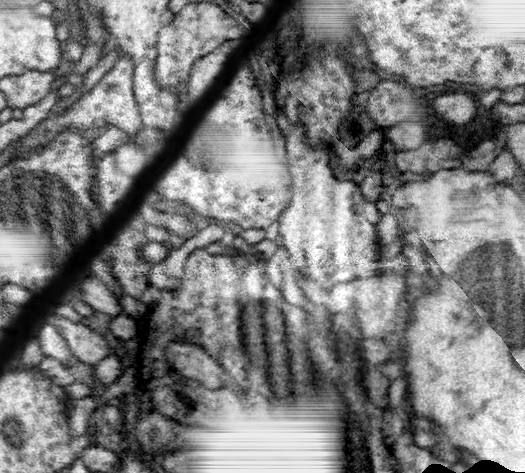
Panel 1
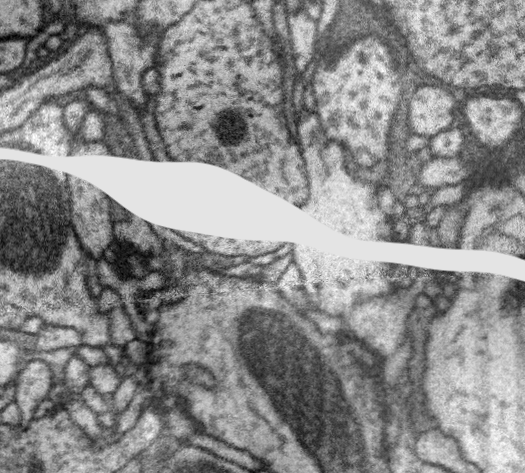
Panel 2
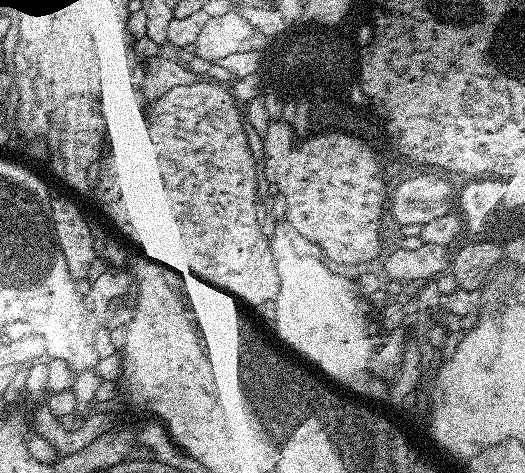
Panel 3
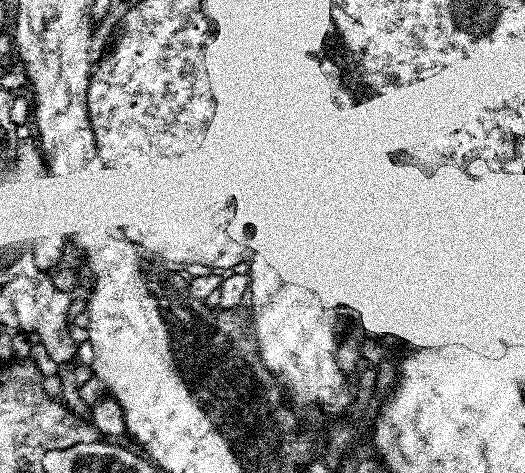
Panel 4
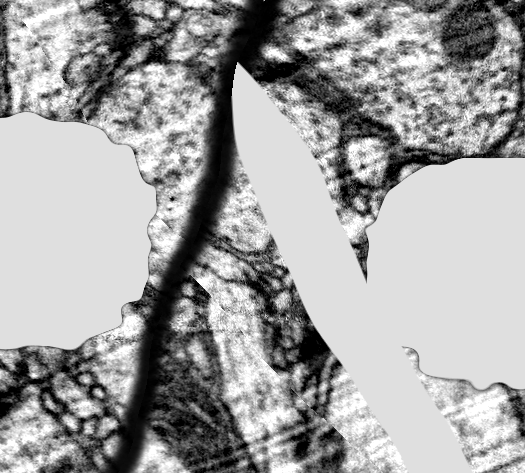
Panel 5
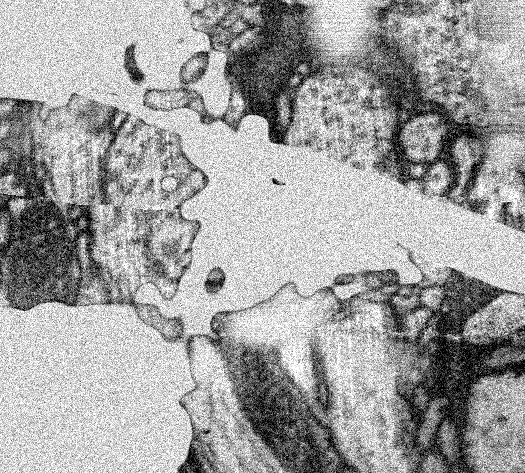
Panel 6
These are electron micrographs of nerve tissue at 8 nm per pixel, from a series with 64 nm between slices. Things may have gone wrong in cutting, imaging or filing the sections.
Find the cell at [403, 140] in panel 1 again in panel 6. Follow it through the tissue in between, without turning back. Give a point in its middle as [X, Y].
[441, 176]

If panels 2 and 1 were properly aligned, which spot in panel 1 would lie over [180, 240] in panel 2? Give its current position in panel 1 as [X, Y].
[166, 202]

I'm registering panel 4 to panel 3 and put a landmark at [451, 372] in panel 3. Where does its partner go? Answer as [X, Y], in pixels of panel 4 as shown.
[389, 384]

